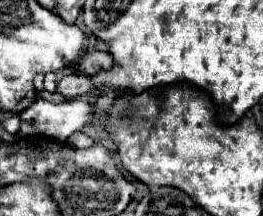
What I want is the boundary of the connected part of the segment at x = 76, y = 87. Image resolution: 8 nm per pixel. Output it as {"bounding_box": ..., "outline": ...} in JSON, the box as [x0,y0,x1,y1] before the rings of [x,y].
{"bounding_box":[57,71,93,97],"outline":[[[77,71],[75,73],[69,73],[65,75],[59,83],[57,83],[57,93],[65,95],[65,97],[75,97],[75,95],[83,95],[87,91],[91,91],[93,87],[93,75],[79,75]]]}

